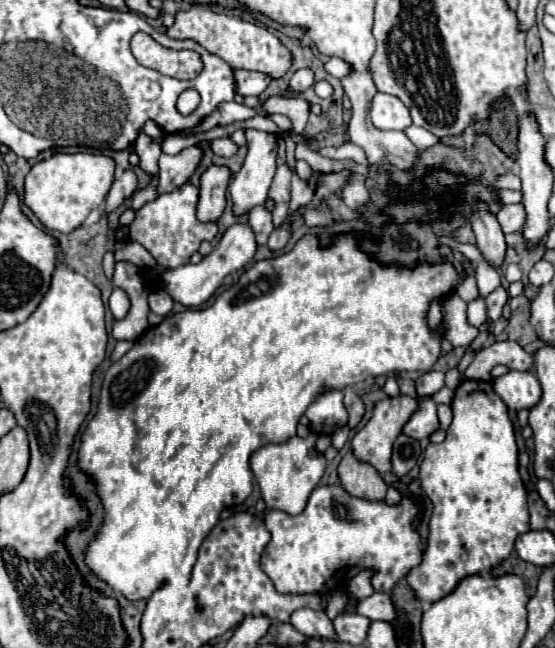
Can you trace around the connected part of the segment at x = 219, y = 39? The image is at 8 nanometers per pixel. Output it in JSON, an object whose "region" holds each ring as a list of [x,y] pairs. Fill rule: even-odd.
{"region":[[[192,4],[188,10],[176,12],[174,24],[166,28],[166,34],[178,40],[186,40],[186,38],[198,40],[208,52],[222,56],[234,70],[236,68],[254,70],[276,80],[282,78],[292,66],[292,52],[268,28],[246,22],[240,16],[216,12],[216,8],[208,4]]]}

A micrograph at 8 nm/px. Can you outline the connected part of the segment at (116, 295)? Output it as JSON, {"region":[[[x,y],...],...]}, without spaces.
{"region":[[[114,288],[112,294],[110,294],[110,300],[108,300],[108,308],[110,308],[114,320],[122,320],[128,314],[128,310],[130,310],[128,294],[122,292],[120,288]]]}

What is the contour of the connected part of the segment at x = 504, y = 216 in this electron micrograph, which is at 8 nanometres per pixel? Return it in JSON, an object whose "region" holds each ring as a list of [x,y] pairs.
{"region":[[[512,204],[512,206],[502,206],[500,212],[496,214],[496,218],[502,226],[502,232],[510,234],[510,232],[516,232],[516,230],[522,228],[522,224],[526,220],[526,214],[524,214],[522,204]]]}

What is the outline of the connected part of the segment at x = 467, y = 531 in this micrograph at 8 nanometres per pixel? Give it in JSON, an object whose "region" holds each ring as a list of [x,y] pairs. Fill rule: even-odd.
{"region":[[[464,380],[454,390],[452,400],[452,424],[446,430],[446,438],[440,444],[428,444],[424,460],[420,464],[420,488],[432,502],[432,516],[428,522],[428,544],[422,554],[422,562],[414,566],[404,582],[422,602],[438,602],[448,596],[460,580],[490,572],[494,566],[504,562],[514,550],[518,534],[530,530],[526,486],[518,474],[518,446],[514,438],[514,426],[508,418],[508,408],[494,392],[490,380]]]}

